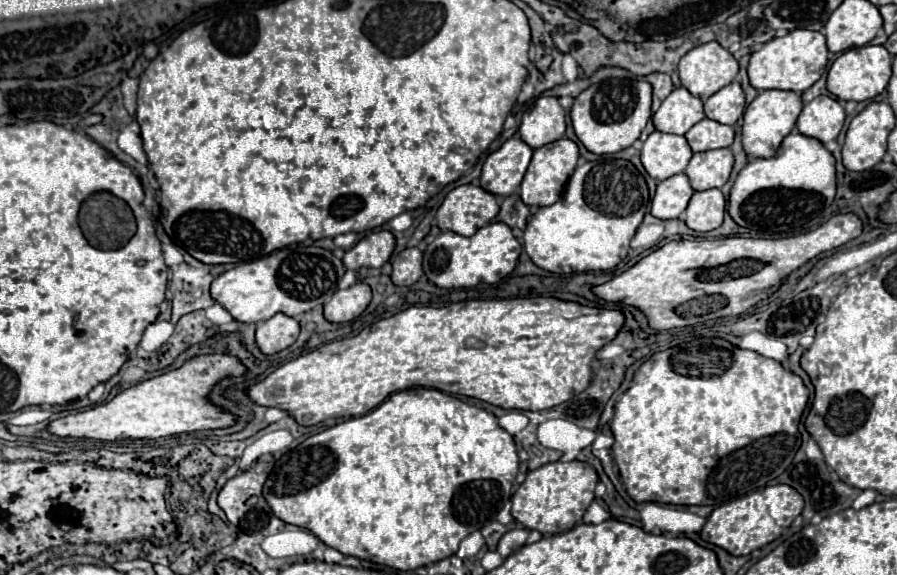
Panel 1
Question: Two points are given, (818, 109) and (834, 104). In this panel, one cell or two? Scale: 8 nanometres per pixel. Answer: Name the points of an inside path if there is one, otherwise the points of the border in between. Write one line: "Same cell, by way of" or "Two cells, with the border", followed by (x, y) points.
Same cell, by way of (833, 115)

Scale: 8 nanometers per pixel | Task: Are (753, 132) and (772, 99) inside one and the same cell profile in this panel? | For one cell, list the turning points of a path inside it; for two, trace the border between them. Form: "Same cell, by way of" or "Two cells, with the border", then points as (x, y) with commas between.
Same cell, by way of (765, 115)

